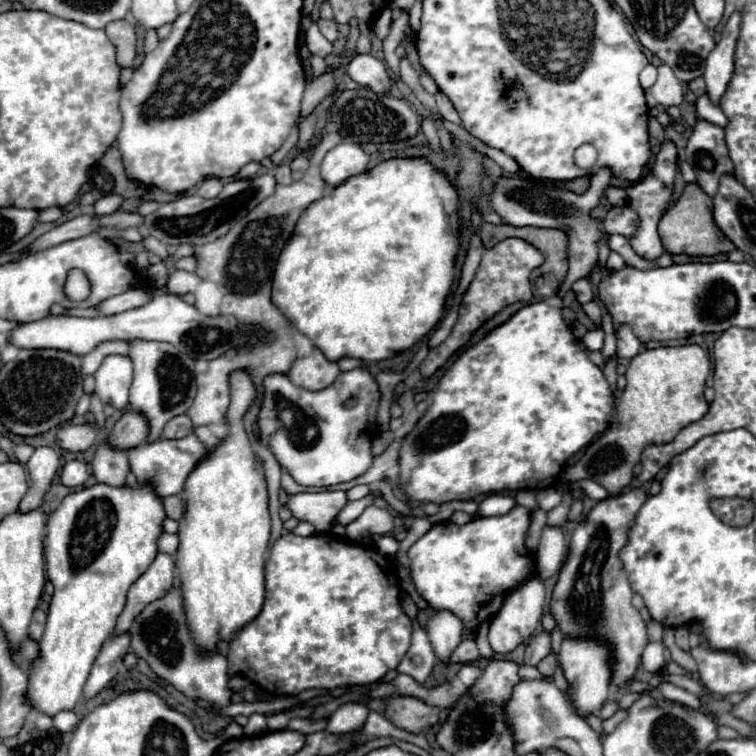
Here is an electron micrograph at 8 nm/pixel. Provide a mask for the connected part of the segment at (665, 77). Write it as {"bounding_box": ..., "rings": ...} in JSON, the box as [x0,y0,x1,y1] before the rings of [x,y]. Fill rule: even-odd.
{"bounding_box":[646,65,684,107],"rings":[[[660,65],[656,83],[650,89],[646,89],[646,103],[650,107],[656,105],[668,107],[668,105],[680,105],[682,101],[684,101],[684,93],[680,81],[676,79],[676,75],[668,65]]]}

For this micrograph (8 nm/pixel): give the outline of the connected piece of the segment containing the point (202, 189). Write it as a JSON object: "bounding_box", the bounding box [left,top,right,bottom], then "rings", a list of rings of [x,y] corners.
{"bounding_box":[198,177,222,199],"rings":[[[210,177],[210,179],[204,179],[200,185],[198,185],[198,195],[200,197],[208,197],[208,199],[212,199],[212,197],[216,197],[218,193],[220,193],[220,189],[222,189],[222,181],[220,179],[216,179],[216,177]]]}

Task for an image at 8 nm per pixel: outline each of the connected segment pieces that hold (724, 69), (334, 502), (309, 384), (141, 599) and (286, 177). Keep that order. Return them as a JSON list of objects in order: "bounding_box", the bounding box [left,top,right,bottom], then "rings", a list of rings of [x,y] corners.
[{"bounding_box":[702,11,740,105],"rings":[[[736,11],[728,19],[720,43],[706,59],[706,71],[702,77],[706,81],[706,93],[714,105],[720,105],[720,97],[724,97],[734,73],[734,49],[738,31],[740,31],[740,13]]]},{"bounding_box":[286,491,346,533],"rings":[[[318,491],[288,495],[286,507],[298,521],[308,521],[318,533],[328,533],[338,511],[346,505],[344,491]]]},{"bounding_box":[288,349,340,391],"rings":[[[314,349],[310,357],[302,357],[294,361],[292,369],[288,371],[288,377],[298,387],[318,391],[332,385],[338,373],[340,373],[338,363],[328,361],[320,349]]]},{"bounding_box":[114,553,176,633],"rings":[[[158,553],[156,559],[152,561],[152,565],[130,587],[126,607],[118,617],[114,633],[128,631],[132,621],[136,619],[136,613],[140,613],[140,609],[144,609],[144,605],[170,593],[174,587],[174,573],[176,573],[174,557],[168,553]]]},{"bounding_box":[274,163,292,185],"rings":[[[280,163],[280,165],[276,167],[276,171],[274,171],[274,177],[276,177],[278,183],[282,183],[282,185],[290,185],[290,183],[292,183],[290,165],[288,165],[288,163]]]}]

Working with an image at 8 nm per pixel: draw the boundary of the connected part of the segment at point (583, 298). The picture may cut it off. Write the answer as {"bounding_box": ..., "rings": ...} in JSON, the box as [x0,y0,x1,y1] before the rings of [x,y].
{"bounding_box":[572,279,592,305],"rings":[[[580,279],[572,283],[572,291],[576,293],[576,299],[580,305],[592,301],[592,285],[588,283],[588,279]]]}

